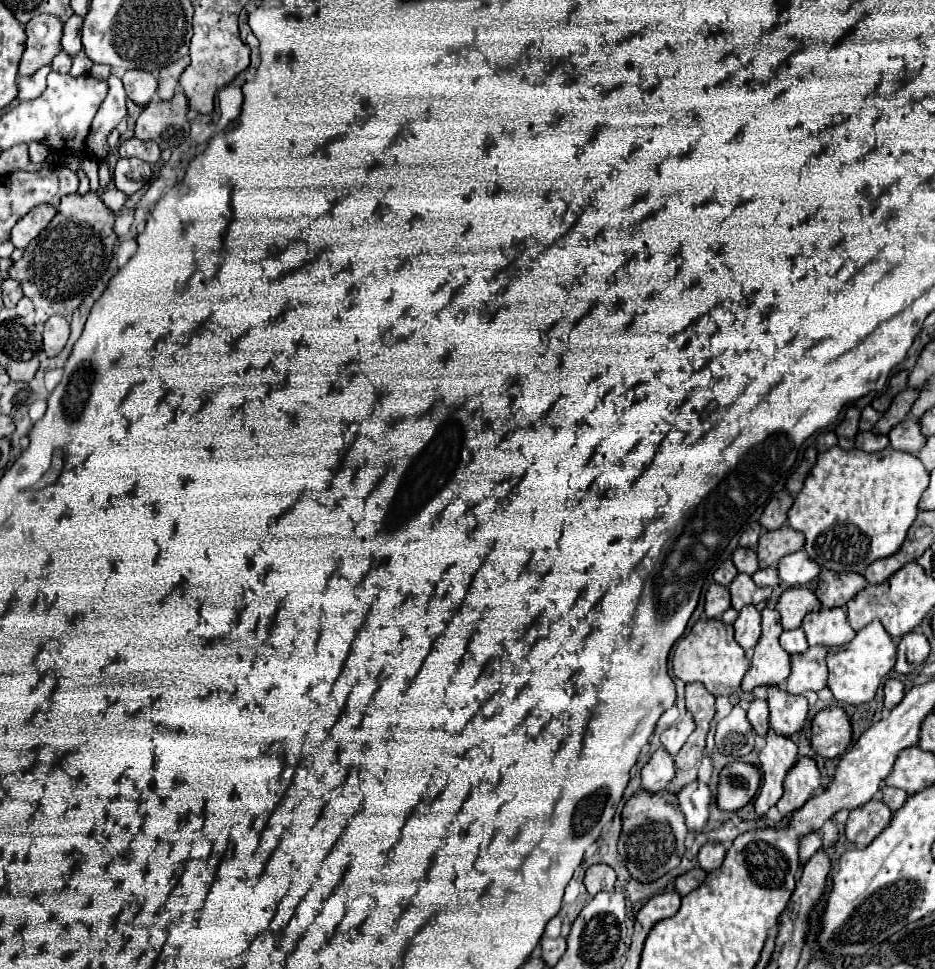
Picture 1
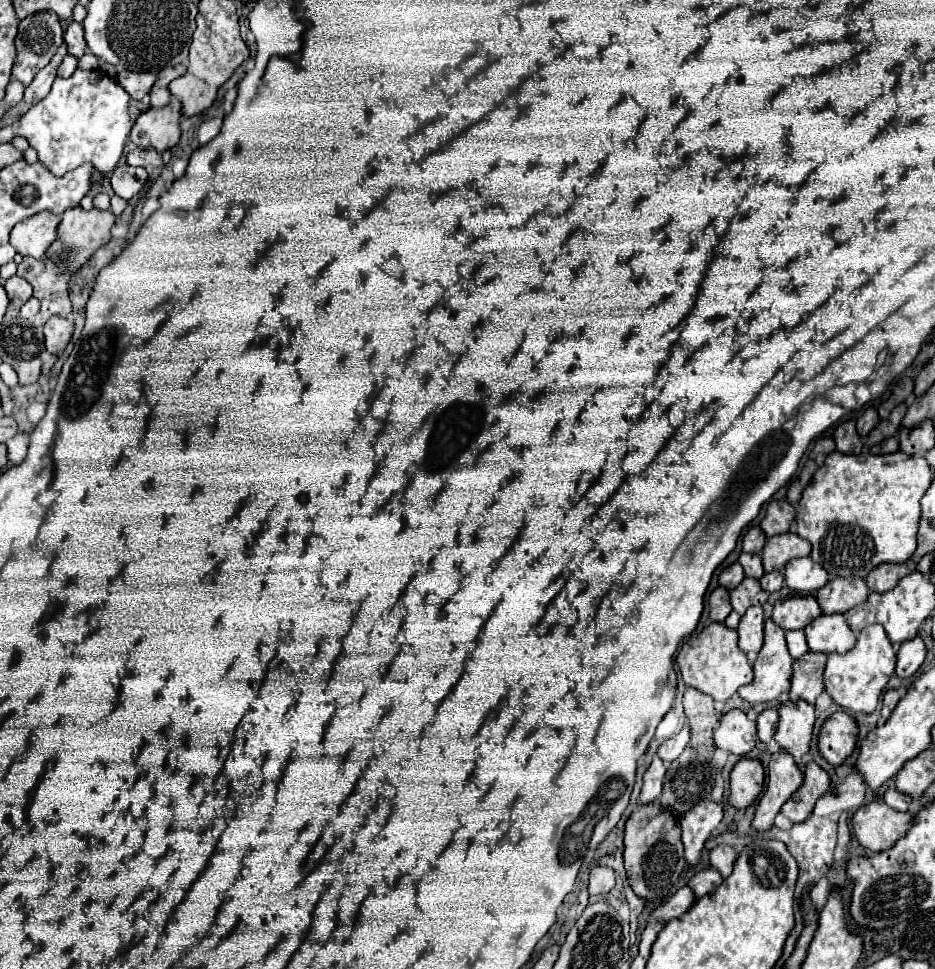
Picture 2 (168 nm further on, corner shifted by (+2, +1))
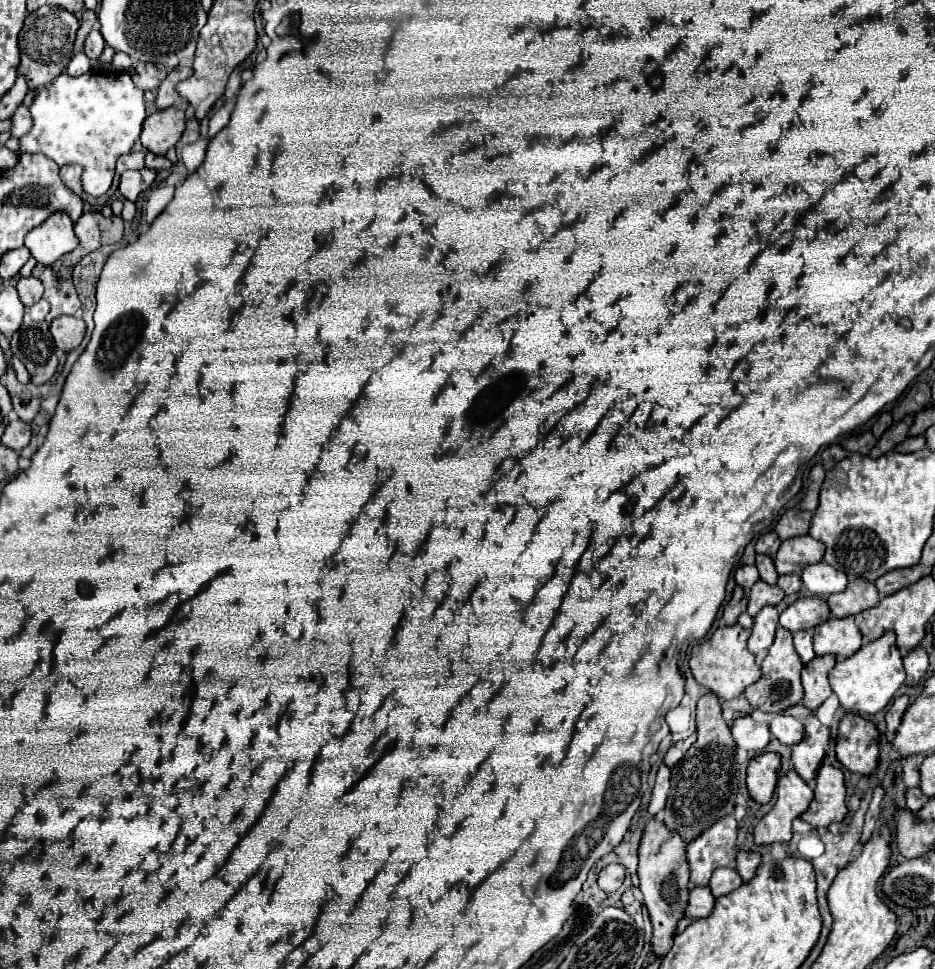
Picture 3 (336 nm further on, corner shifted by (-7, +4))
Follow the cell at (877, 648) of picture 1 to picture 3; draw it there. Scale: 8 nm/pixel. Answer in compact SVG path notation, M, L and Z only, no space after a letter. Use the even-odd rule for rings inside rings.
M886 632L880 640L864 644L854 656L838 660L830 672L832 692L838 696L840 704L856 714L876 714L880 712L890 698L896 694L900 684L906 680L906 672L902 666L902 656L896 646L896 636Z

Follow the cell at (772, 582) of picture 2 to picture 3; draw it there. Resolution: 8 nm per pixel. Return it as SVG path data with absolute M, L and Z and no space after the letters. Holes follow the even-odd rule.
M784 574L778 578L778 586L786 592L786 594L794 594L802 588L802 580L798 574Z

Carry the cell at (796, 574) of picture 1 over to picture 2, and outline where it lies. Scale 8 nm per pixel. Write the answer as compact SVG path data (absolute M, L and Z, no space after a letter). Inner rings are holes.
M811 557L793 559L785 567L785 583L797 593L813 593L825 587L827 581L829 581L827 571L821 565L813 563Z

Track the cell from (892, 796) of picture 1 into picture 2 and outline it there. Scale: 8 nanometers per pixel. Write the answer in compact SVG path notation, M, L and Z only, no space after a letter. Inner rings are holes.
M889 787L885 793L885 803L893 807L895 811L909 811L911 809L911 797L899 793L895 787Z

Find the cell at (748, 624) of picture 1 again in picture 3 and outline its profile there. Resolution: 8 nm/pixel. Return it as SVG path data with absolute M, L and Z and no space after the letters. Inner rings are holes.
M764 606L760 614L754 618L752 636L748 640L748 650L752 654L760 650L768 650L774 642L774 632L778 626L778 610L774 606Z

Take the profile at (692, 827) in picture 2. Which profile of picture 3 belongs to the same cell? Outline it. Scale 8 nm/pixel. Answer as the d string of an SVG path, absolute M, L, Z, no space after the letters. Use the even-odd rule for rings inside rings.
M732 814L724 816L688 844L690 882L694 886L706 886L712 872L720 866L734 868L736 826L738 824Z

